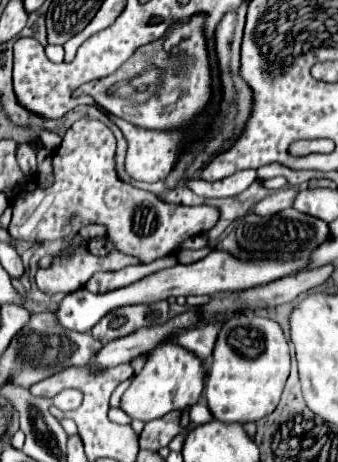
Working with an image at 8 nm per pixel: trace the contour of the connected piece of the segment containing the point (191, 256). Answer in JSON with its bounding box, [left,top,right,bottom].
[179,248,209,264]

